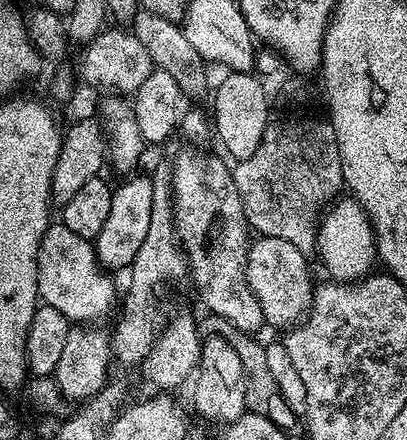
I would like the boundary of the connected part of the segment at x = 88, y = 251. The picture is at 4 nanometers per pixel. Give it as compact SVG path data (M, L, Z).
M50 224L37 252L37 292L44 304L55 307L55 311L59 311L71 323L96 322L93 320L103 316L113 305L113 281L108 276L112 277L103 271L103 266L97 259L96 248L87 239L67 231L65 225Z

